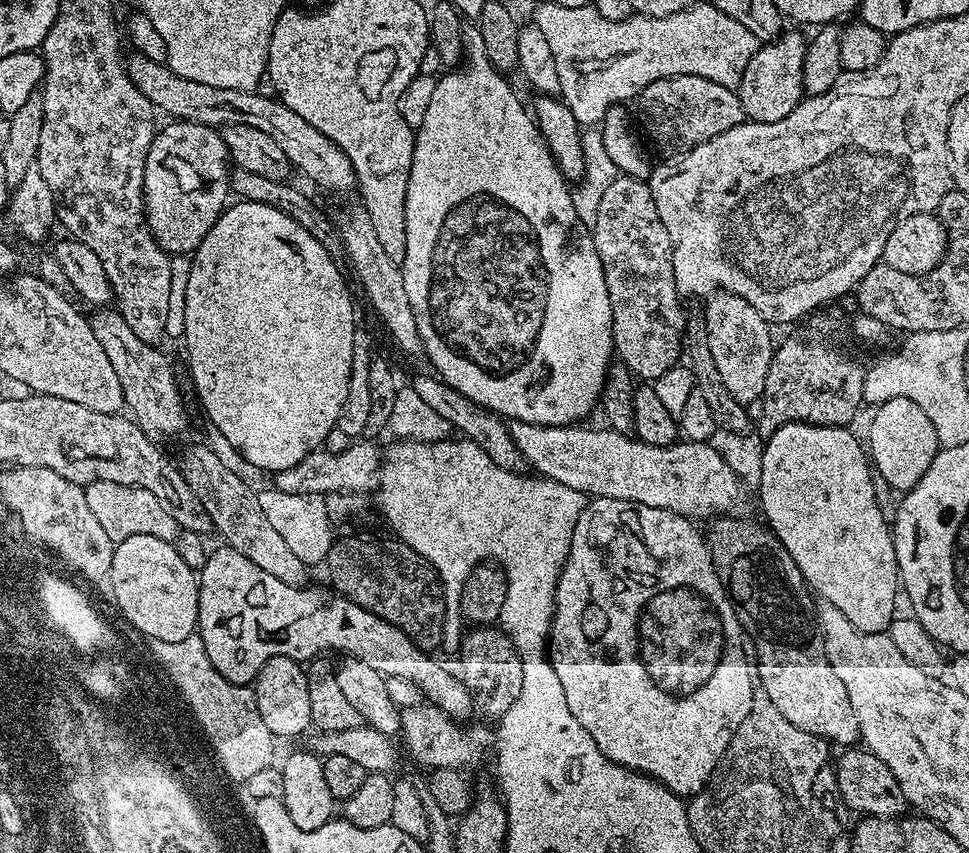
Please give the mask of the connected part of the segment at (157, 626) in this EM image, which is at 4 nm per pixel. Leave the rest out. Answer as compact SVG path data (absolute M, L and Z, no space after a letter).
M148 534L119 541L113 547L108 584L117 611L143 637L154 642L180 642L195 633L199 577L178 555L171 541Z

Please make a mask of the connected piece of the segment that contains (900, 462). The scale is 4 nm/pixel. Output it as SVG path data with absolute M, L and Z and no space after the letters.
M892 398L875 412L868 432L868 452L875 471L898 492L908 491L921 480L939 452L934 426L910 398Z

